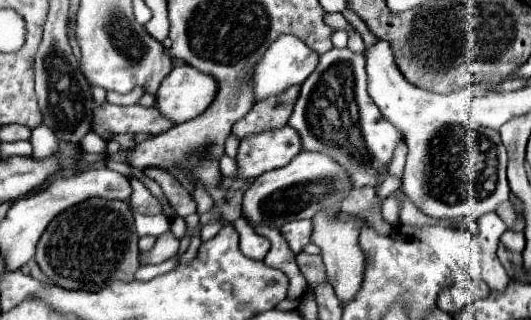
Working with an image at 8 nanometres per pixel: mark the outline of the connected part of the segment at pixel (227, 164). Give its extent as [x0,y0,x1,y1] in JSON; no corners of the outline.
[220,155,238,179]

